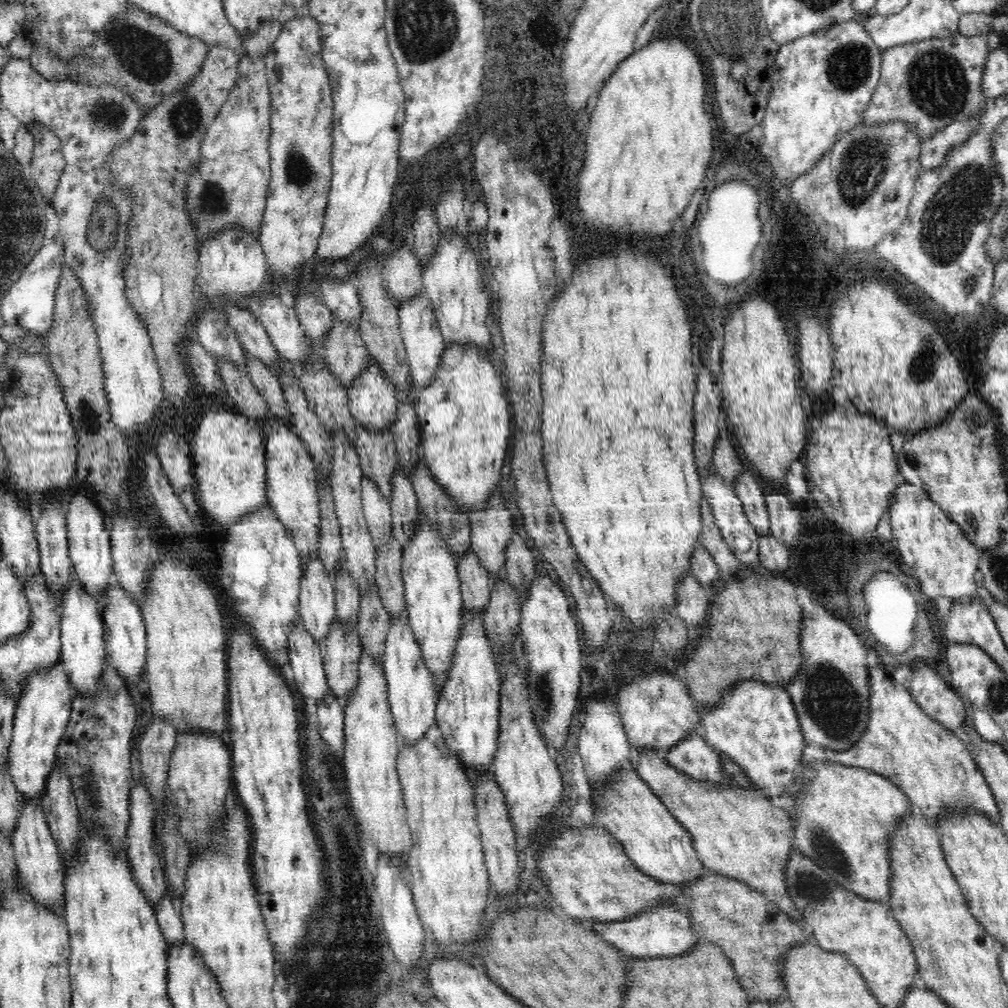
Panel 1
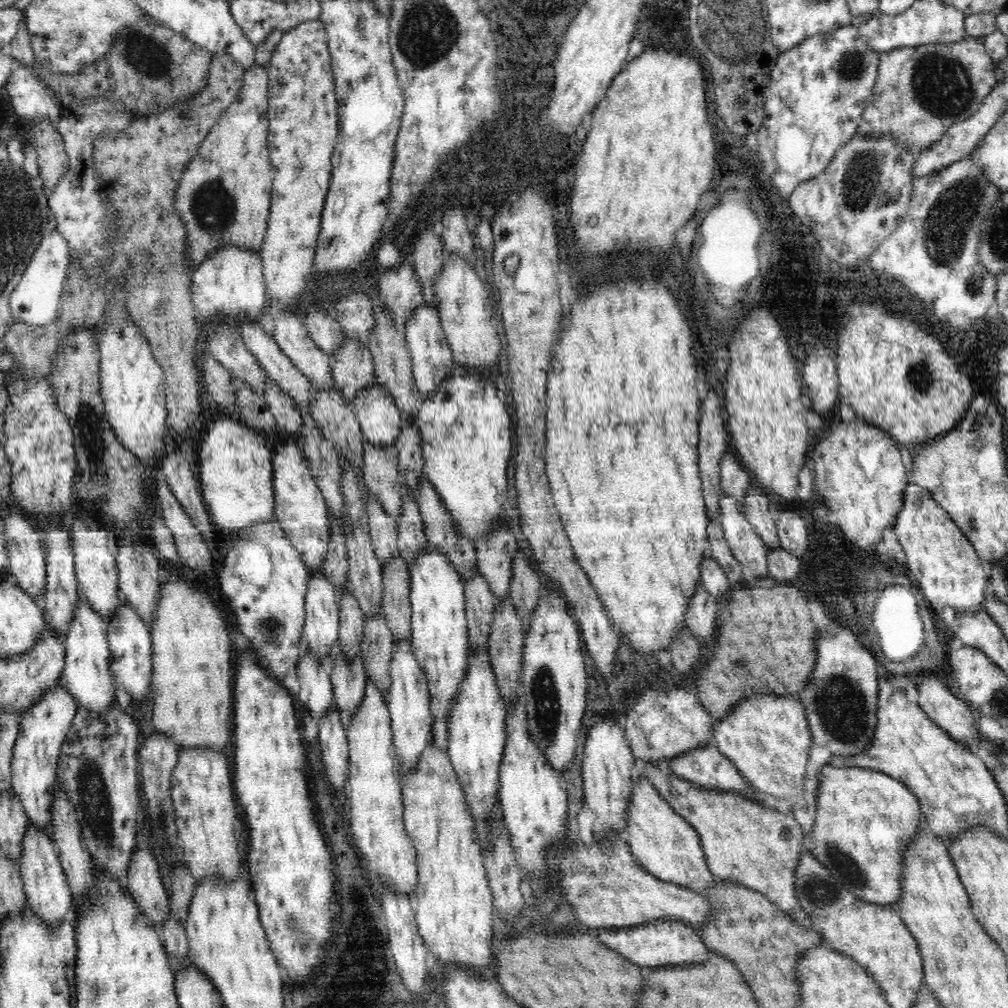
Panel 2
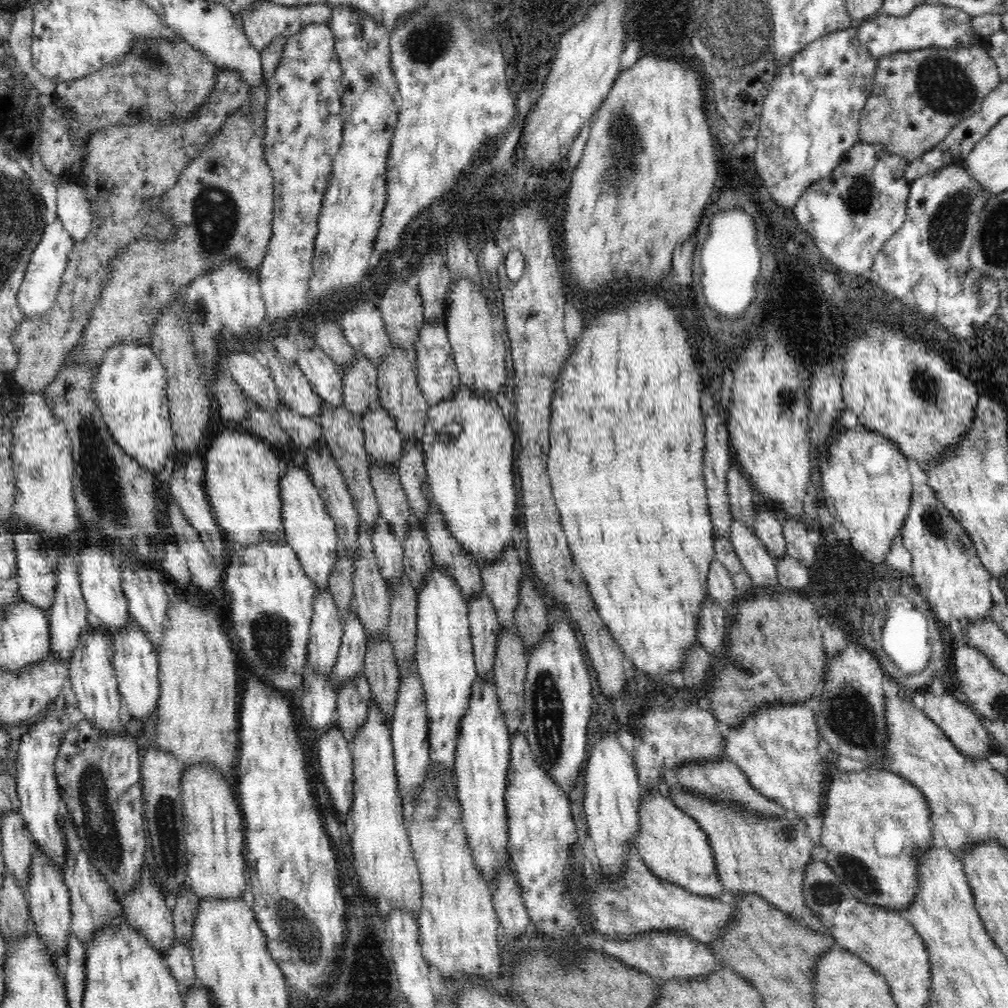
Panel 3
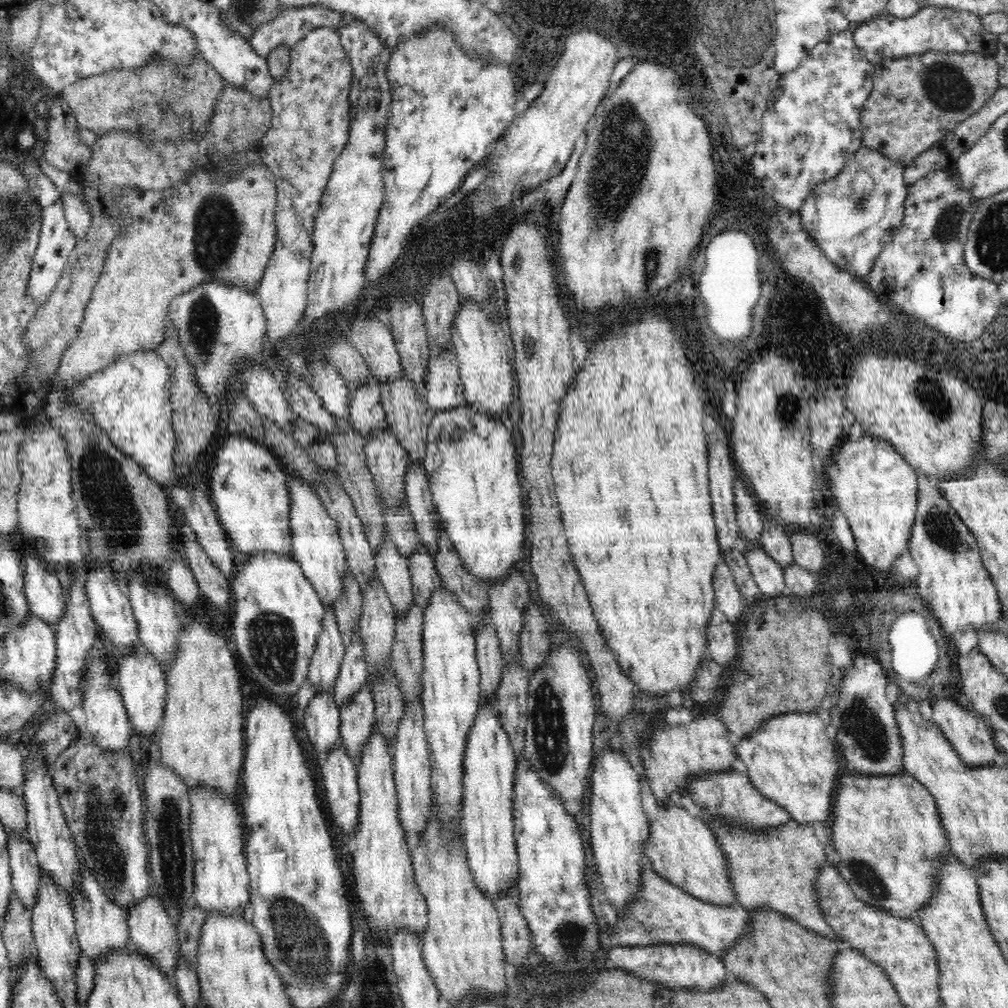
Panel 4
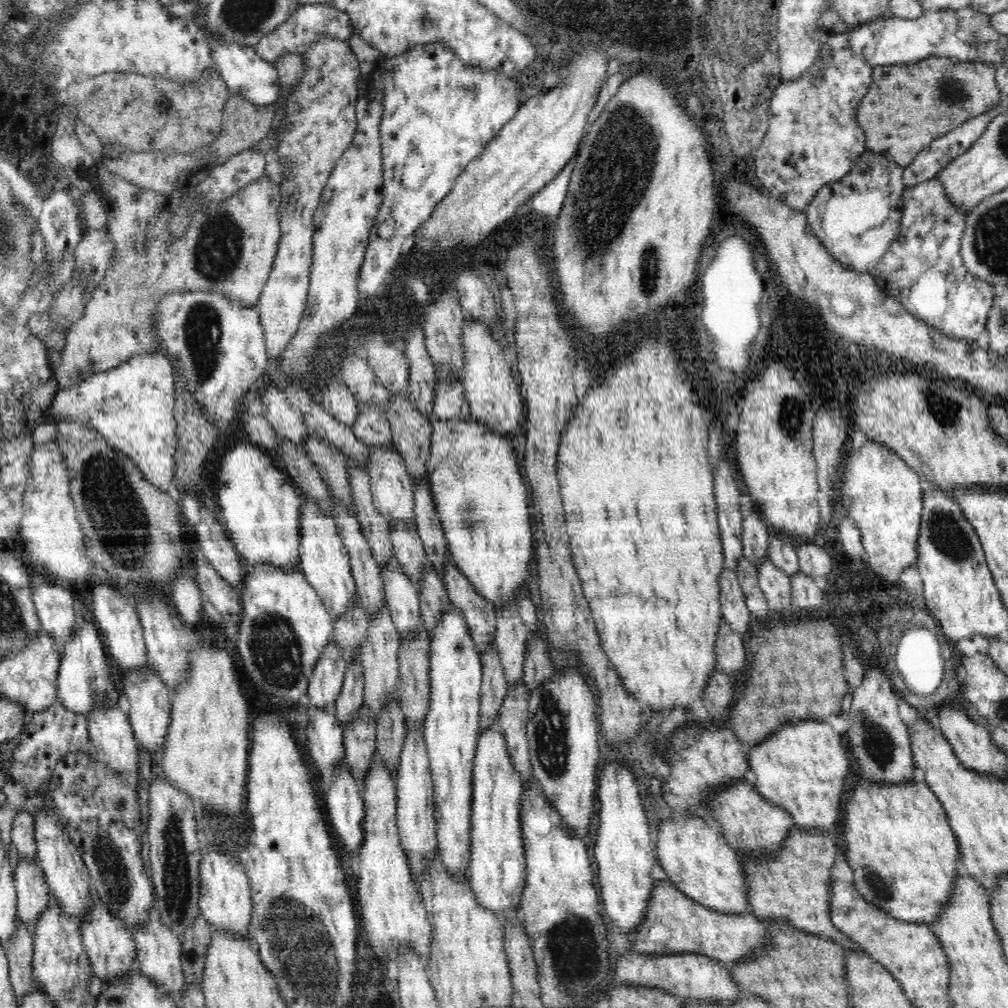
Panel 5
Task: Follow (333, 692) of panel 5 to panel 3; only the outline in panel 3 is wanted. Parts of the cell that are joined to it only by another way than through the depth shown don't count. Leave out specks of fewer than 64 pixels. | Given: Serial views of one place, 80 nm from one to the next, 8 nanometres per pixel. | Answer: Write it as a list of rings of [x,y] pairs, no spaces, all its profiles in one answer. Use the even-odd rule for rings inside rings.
[[[317,589],[313,609],[307,664],[312,671],[330,675],[340,654],[343,623],[329,589]]]

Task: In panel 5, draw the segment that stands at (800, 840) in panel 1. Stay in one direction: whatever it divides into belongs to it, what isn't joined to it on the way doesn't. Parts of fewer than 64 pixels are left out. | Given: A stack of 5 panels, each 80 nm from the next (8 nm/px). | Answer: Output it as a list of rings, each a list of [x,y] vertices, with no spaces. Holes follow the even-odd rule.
[[[916,769],[913,779],[903,783],[877,783],[857,778],[850,781],[849,789],[850,796],[841,812],[843,829],[838,844],[854,873],[856,890],[867,902],[900,921],[930,924],[940,918],[963,867],[958,839],[942,803],[930,790],[923,770]]]

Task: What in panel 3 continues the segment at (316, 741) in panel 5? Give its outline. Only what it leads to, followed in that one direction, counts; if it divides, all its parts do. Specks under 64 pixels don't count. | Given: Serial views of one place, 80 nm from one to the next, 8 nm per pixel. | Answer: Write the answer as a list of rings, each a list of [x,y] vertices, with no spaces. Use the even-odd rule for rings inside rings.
[[[306,664],[306,684],[308,689],[303,692],[300,705],[303,708],[304,718],[307,720],[311,730],[315,730],[317,736],[323,735],[337,722],[337,694],[332,687],[332,674],[324,675],[318,671],[312,671]]]

